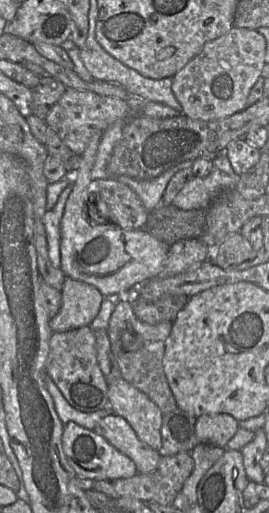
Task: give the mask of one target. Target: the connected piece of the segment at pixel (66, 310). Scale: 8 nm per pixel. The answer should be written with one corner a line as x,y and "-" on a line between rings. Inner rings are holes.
66,277
61,293
61,308
49,323
53,333
89,326
105,298
93,285
70,277

